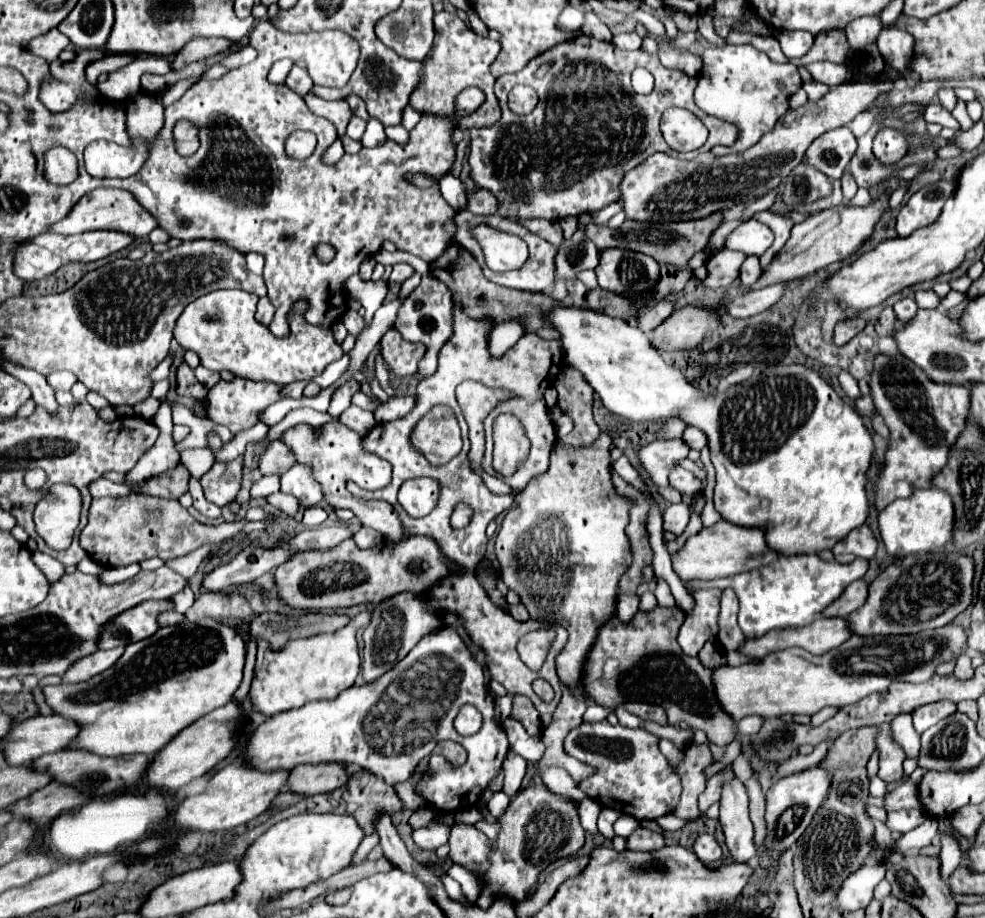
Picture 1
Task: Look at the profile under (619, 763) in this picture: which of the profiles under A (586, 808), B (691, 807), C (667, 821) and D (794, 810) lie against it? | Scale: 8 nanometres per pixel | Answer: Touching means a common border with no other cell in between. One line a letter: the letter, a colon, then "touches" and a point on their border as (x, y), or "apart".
A: touches (595, 801)
B: touches (681, 787)
C: touches (665, 814)
D: apart

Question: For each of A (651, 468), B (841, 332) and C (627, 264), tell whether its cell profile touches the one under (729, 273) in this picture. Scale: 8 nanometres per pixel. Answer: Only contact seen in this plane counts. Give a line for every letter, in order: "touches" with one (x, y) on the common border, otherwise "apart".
A: apart
B: apart
C: apart

